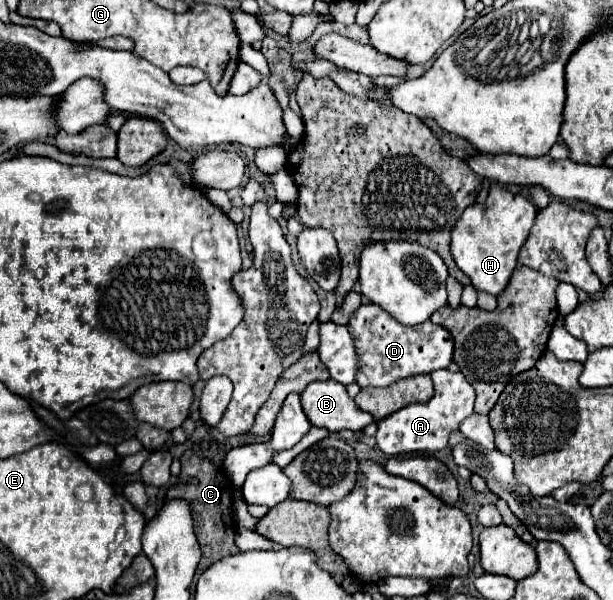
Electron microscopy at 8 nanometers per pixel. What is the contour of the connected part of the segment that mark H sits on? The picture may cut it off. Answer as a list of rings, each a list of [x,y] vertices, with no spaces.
[[[501,185],[491,187],[483,205],[473,203],[463,211],[461,219],[453,225],[451,231],[451,255],[477,291],[485,291],[493,297],[497,297],[499,291],[505,291],[517,265],[517,255],[533,227],[535,215],[537,209],[529,199],[519,193],[511,193]]]

